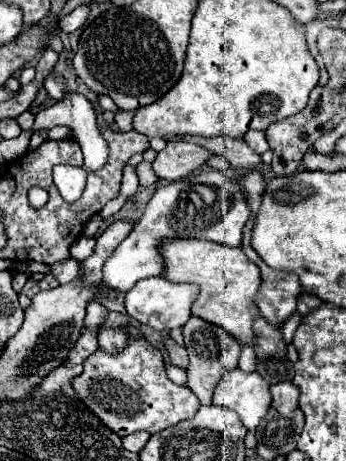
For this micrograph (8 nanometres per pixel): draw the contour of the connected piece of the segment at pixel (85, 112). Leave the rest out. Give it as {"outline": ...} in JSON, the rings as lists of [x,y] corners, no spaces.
{"outline":[[[67,92],[59,102],[51,108],[41,110],[35,116],[33,130],[49,128],[49,122],[57,122],[59,126],[67,126],[73,132],[73,138],[81,144],[85,156],[85,171],[99,170],[107,160],[107,146],[101,140],[101,132],[95,122],[95,110],[91,102],[77,92]]]}

